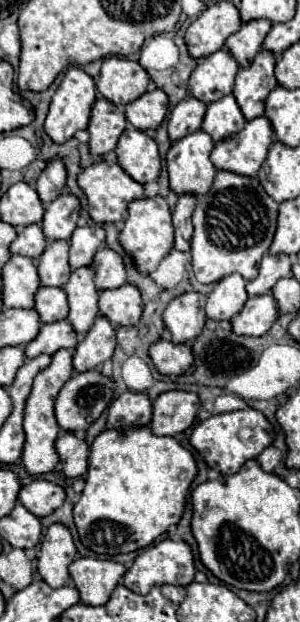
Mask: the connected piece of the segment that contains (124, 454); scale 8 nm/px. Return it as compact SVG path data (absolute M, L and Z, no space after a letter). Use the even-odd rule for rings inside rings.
M148 426L104 430L90 444L88 478L80 500L74 504L80 542L104 556L150 546L170 526L178 524L194 476L196 460L176 438L154 436Z

